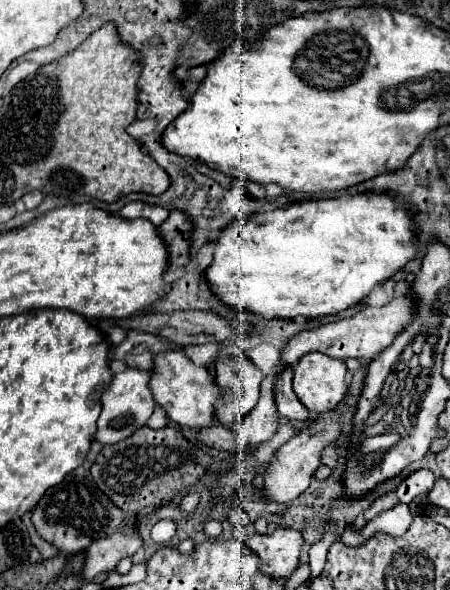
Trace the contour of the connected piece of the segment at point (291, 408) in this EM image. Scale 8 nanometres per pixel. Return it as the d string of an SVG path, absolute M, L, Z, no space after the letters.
M283 368L277 378L275 378L275 404L277 410L283 418L291 420L291 422L307 422L311 418L309 410L297 400L293 388L291 388L291 380L293 380L293 368Z

